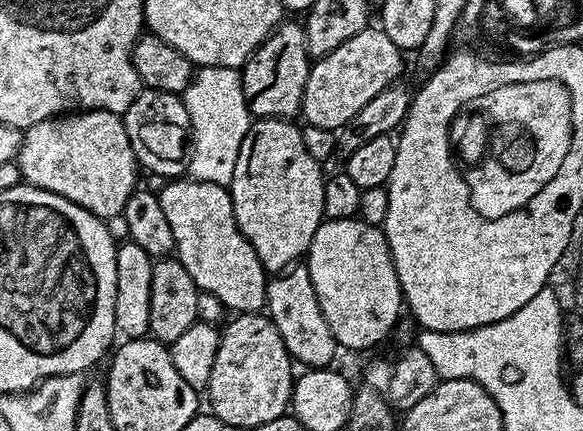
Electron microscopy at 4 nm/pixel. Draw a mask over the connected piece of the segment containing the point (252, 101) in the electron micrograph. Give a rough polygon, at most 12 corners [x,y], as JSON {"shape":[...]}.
{"shape":[[281,22],[240,71],[249,116],[301,114],[310,56]]}

